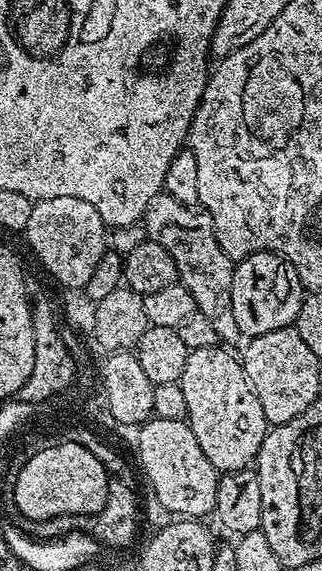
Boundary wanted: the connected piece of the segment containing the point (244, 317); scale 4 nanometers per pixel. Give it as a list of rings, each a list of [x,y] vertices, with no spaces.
[[[253,252],[233,269],[231,310],[242,337],[262,336],[290,327],[297,319],[302,299],[303,285],[295,266],[276,252]]]

